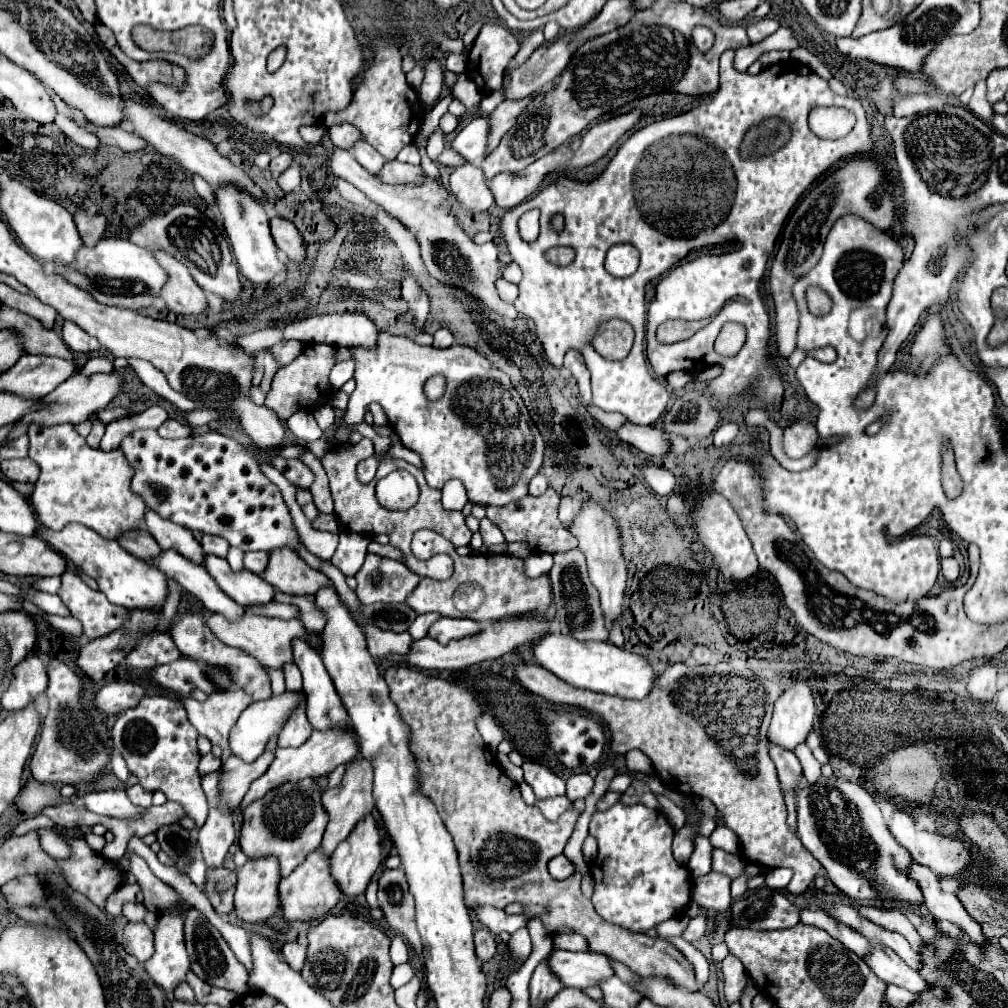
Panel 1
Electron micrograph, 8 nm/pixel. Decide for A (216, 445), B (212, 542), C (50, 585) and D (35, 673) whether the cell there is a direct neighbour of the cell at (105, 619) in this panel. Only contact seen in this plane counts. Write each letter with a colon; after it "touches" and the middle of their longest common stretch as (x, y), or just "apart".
A: apart
B: apart
C: touches (60, 584)
D: apart

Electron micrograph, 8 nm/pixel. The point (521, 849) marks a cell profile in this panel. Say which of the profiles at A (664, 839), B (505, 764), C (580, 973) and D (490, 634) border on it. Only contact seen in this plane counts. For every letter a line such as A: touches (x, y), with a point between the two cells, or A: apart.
A: touches (612, 922)
B: touches (504, 773)
C: touches (600, 952)
D: touches (408, 664)

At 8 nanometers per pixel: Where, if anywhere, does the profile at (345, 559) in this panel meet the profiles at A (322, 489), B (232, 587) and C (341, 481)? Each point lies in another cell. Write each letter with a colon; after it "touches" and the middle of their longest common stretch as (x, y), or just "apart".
A: apart
B: apart
C: touches (358, 532)

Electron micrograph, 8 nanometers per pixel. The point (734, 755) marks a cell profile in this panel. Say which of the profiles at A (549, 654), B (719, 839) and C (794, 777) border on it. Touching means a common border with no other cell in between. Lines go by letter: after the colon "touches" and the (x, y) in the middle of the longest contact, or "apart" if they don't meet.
A: touches (592, 690)
B: touches (734, 833)
C: touches (775, 768)

